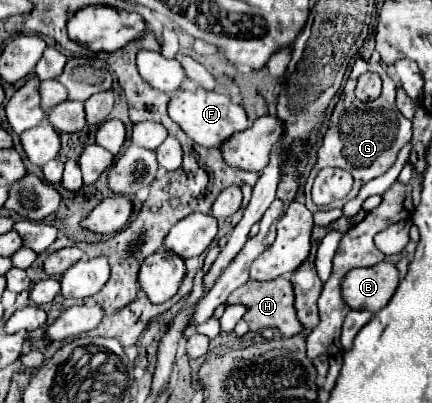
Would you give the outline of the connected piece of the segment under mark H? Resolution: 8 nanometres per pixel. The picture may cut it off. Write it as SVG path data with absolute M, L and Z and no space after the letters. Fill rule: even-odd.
M278 277L274 281L268 283L258 283L258 281L248 281L246 285L238 287L234 293L230 293L230 297L226 299L226 307L230 305L244 305L246 313L244 313L244 321L248 323L250 331L258 331L258 329L266 329L266 327L274 327L282 337L292 337L296 333L302 331L300 321L296 319L296 309L294 309L294 291L292 291L292 283L288 277Z

